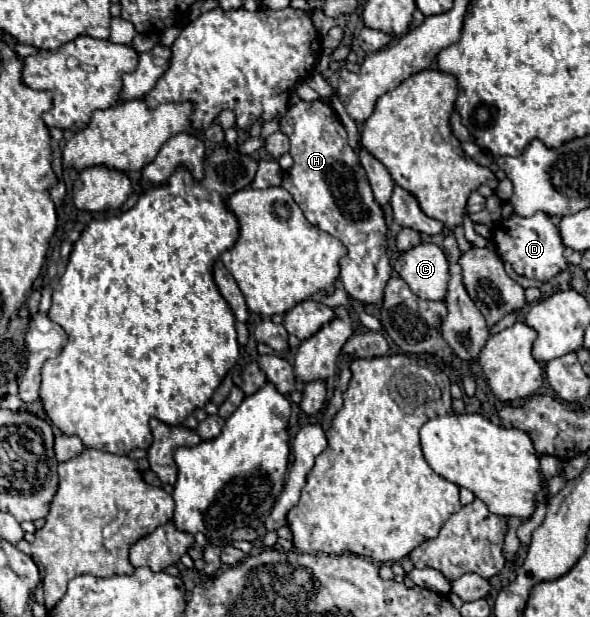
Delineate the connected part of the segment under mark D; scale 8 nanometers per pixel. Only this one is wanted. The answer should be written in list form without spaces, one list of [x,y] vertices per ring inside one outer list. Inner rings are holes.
[[[535,213],[533,217],[525,219],[519,215],[511,215],[507,221],[501,221],[493,229],[493,241],[497,245],[497,253],[503,261],[511,263],[515,273],[537,279],[537,281],[549,281],[551,277],[559,275],[567,269],[567,259],[563,257],[565,245],[561,241],[559,229],[555,221],[547,213]]]

